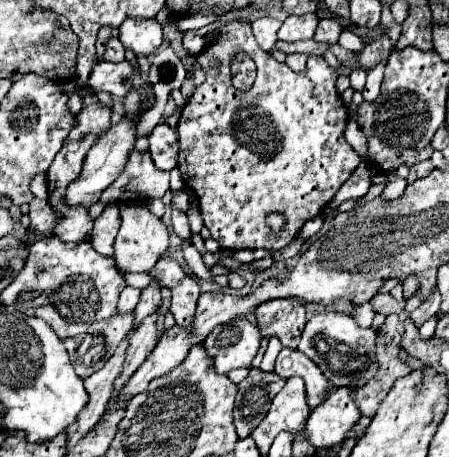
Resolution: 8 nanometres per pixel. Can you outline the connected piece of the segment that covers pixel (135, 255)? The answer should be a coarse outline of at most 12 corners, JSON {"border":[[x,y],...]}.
{"border":[[146,205],[120,207],[120,273],[150,273],[168,249],[166,225]]}

